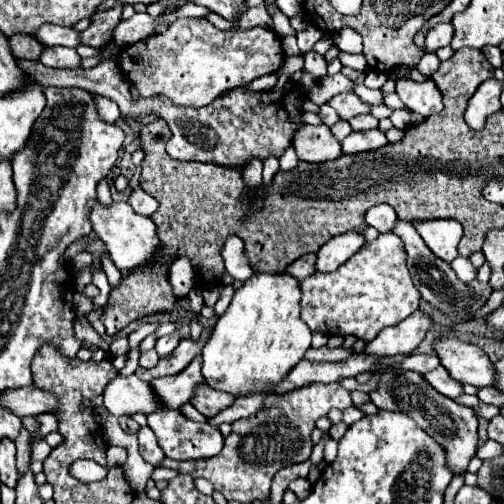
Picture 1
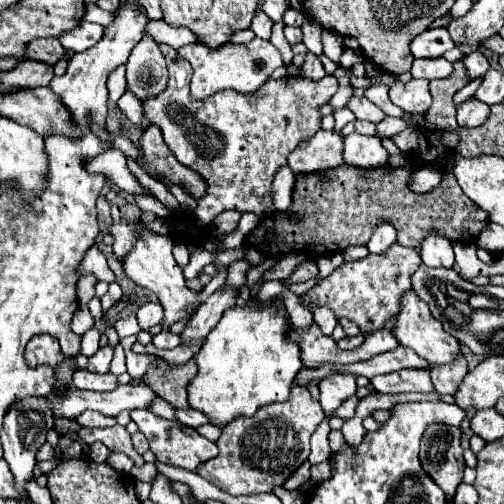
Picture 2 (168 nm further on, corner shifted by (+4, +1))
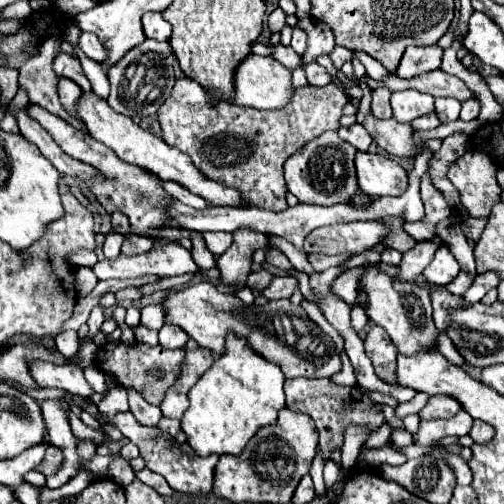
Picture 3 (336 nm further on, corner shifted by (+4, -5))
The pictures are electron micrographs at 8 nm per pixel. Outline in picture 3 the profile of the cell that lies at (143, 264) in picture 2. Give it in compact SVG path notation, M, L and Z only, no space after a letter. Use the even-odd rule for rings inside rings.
M209 281L187 287L183 291L169 291L163 299L165 323L181 327L201 347L221 353L227 331L233 331L249 339L249 345L265 359L281 365L285 377L331 377L339 371L339 355L333 351L333 341L307 317L301 305L293 305L289 299L257 301L245 305L239 297L217 291Z

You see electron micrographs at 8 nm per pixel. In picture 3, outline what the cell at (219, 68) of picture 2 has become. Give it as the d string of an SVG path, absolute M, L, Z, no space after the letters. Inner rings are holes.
M247 55L235 69L233 75L233 97L229 97L229 103L241 105L241 107L253 107L253 109L277 109L283 107L293 93L291 85L291 71L283 67L275 57L267 55Z

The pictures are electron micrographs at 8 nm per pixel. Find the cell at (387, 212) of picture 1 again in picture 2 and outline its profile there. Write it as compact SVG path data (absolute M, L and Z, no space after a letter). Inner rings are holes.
M381 223L373 231L373 237L367 243L367 249L369 253L385 253L385 249L389 249L393 243L395 243L395 229L389 223Z

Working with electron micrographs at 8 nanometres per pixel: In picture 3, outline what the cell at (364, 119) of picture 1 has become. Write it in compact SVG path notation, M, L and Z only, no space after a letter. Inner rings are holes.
M353 123L351 127L341 127L339 129L339 137L347 143L351 143L355 149L359 151L367 151L371 145L371 135L365 131L365 127L361 123Z

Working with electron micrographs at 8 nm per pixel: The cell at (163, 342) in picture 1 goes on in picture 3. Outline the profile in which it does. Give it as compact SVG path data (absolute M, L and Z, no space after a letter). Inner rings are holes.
M163 325L163 329L159 331L159 345L165 349L183 349L187 343L187 335L185 331L181 331L179 327L173 325Z

